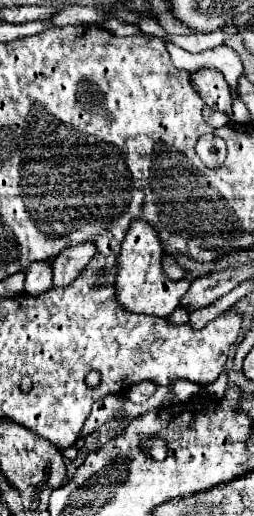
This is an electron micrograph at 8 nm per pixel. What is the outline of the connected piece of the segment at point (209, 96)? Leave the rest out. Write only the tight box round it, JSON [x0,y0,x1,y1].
[192,69,234,123]

